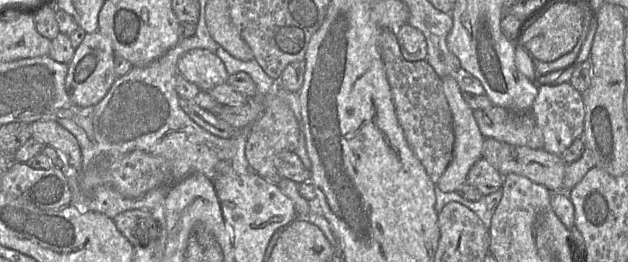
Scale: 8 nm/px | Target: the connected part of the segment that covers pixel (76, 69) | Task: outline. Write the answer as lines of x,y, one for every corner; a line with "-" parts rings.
99,31
87,33
83,42
75,49
72,61
68,65
66,90
76,105
89,107
99,103
108,93
116,76
114,72
115,53
111,40

